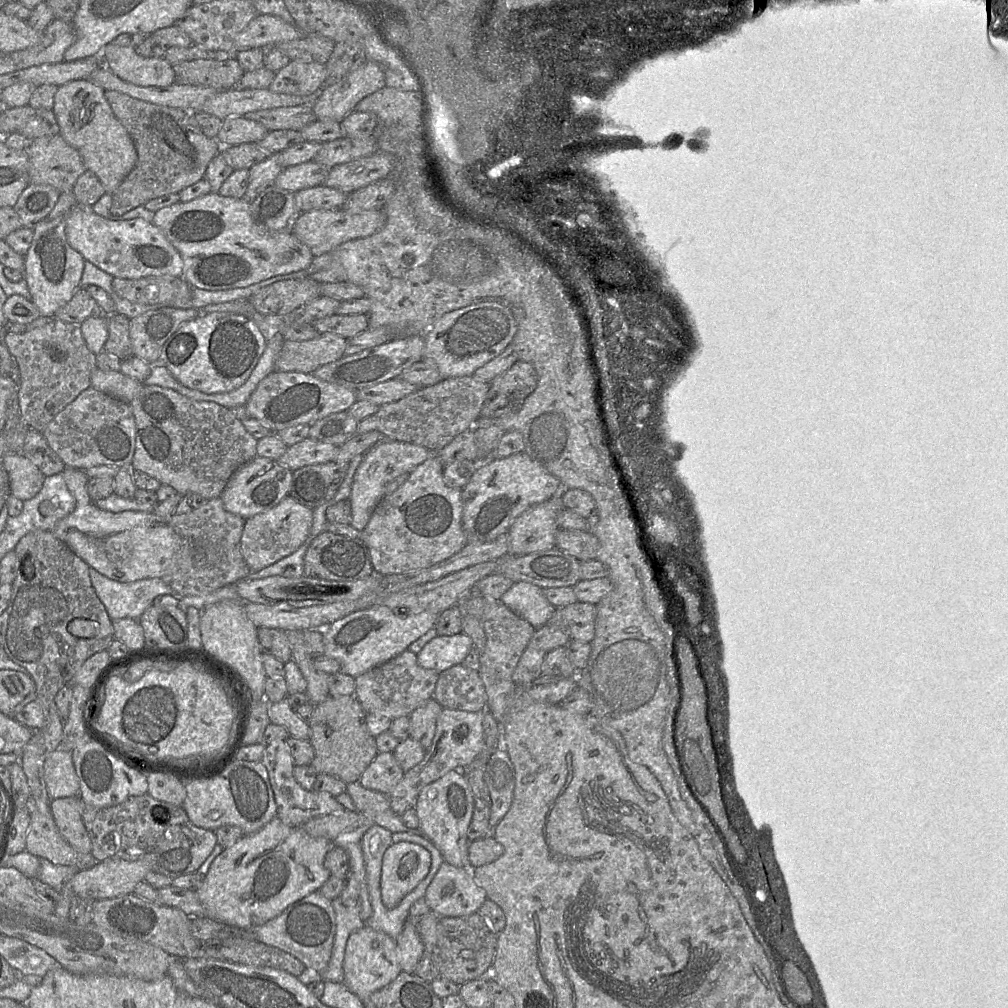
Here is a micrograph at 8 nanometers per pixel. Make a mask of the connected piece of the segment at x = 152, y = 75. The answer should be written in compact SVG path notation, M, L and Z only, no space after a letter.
M112 41L103 48L100 56L102 65L126 82L143 87L165 87L176 82L173 65L164 57L143 57L136 52L135 47L120 46Z

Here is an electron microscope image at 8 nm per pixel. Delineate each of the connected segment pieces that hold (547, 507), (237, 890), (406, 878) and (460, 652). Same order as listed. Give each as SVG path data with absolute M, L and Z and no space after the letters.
M563 488L553 496L521 513L507 531L507 556L523 556L555 546L557 516L563 507Z
M278 817L273 818L257 832L245 834L234 845L225 848L211 863L197 889L206 917L242 929L251 929L277 917L290 905L318 891L331 877L324 860L332 846L327 838L312 837L302 827L291 827Z
M411 842L392 843L385 851L381 871L381 899L392 909L399 905L429 872L430 853Z
M463 631L451 636L437 635L417 654L417 661L425 669L441 673L461 664L472 648L472 639Z

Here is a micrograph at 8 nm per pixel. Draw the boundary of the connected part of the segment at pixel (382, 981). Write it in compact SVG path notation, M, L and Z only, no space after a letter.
M366 925L354 931L347 940L343 972L343 984L363 1003L373 992L391 983L401 972L396 940Z

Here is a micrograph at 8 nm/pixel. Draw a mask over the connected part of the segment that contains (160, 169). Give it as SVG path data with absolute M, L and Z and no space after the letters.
M104 92L114 115L125 127L137 151L137 162L121 184L110 194L111 213L122 215L148 201L172 193L205 178L206 169L220 152L217 139L207 137L193 120L193 113L133 98L127 94Z

